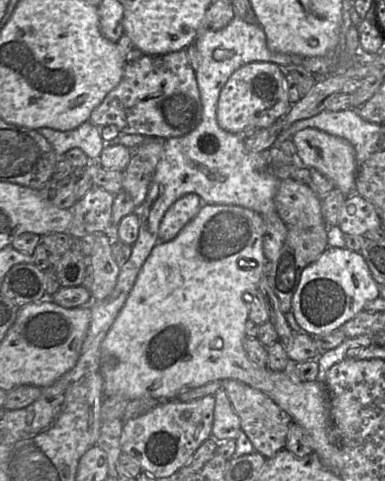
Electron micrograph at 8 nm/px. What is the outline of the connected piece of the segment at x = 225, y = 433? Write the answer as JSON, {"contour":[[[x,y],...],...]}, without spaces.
{"contour":[[[220,389],[214,395],[214,399],[212,438],[219,443],[226,440],[235,440],[241,430],[240,418],[224,390]]]}

